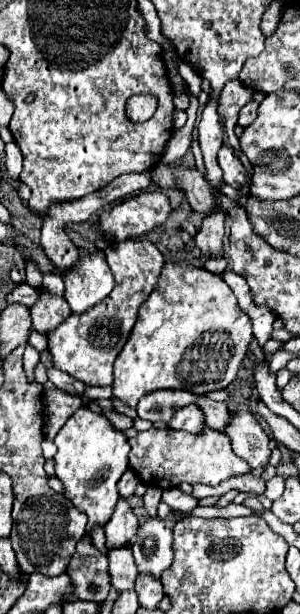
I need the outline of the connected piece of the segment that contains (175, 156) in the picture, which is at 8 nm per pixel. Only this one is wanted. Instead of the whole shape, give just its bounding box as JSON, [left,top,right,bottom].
[161,96,199,164]

